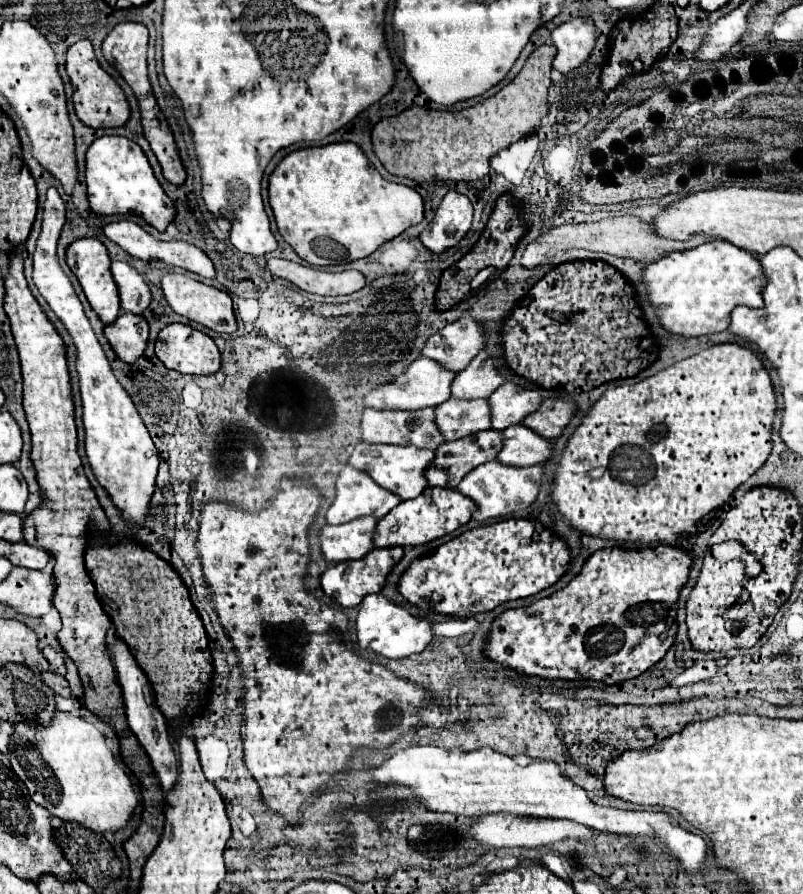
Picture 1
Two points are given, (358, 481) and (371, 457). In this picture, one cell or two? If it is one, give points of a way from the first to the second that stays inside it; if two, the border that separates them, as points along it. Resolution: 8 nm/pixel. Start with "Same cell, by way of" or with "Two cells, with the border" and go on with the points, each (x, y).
Two cells, with the border (347, 465), (366, 472), (376, 484), (385, 488), (388, 492), (392, 491), (392, 494), (401, 498), (401, 501)

